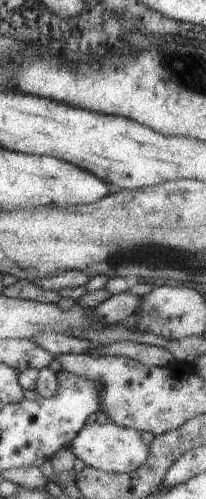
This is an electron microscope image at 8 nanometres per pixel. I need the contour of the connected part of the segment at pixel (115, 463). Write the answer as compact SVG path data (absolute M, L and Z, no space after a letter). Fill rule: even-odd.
M94 422L83 425L67 446L73 456L85 466L93 467L102 473L124 474L137 469L148 455L147 445L135 429L122 427L112 422L105 425Z

